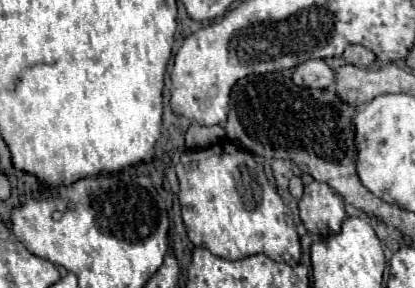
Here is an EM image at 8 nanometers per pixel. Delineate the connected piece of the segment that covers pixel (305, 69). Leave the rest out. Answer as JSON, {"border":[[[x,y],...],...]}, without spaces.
{"border":[[[309,59],[293,71],[295,85],[329,89],[335,84],[335,71],[323,59]]]}

